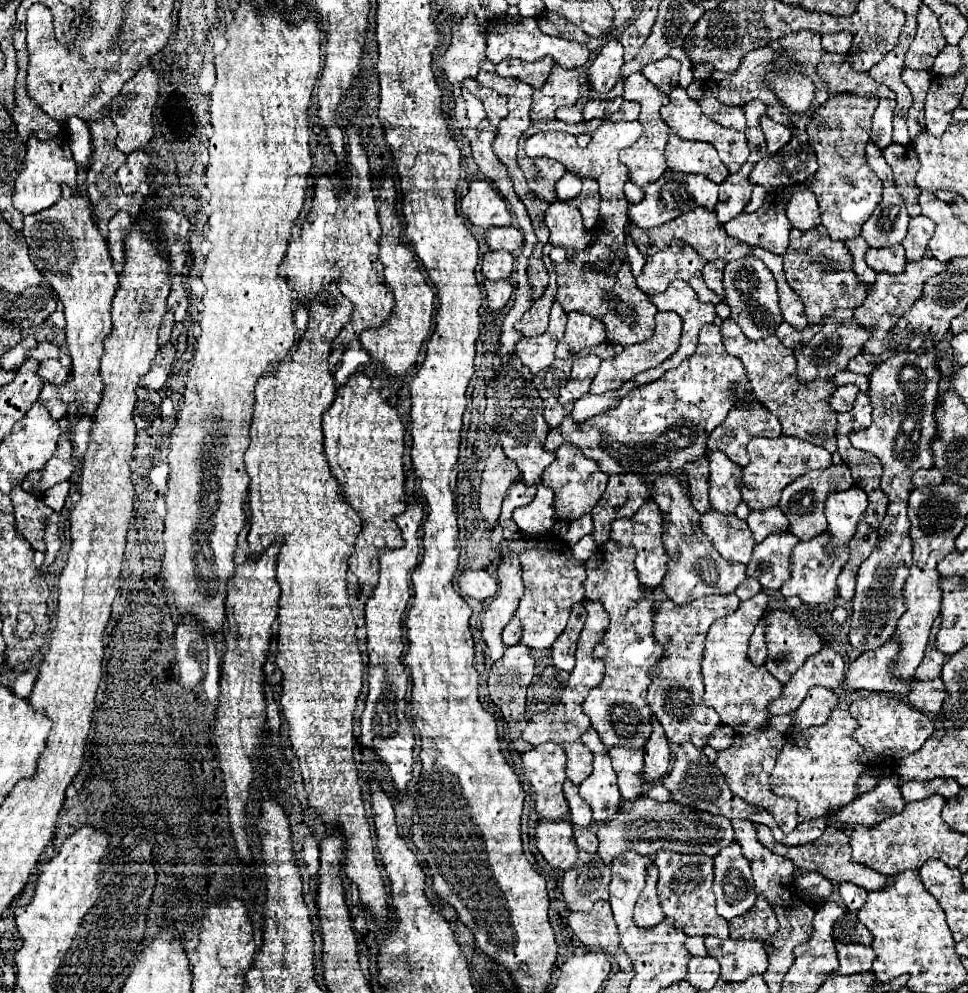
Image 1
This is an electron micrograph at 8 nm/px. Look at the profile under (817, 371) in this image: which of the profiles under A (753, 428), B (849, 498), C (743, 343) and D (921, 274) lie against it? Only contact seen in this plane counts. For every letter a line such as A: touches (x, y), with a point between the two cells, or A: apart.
A: apart
B: apart
C: touches (796, 372)
D: touches (866, 329)

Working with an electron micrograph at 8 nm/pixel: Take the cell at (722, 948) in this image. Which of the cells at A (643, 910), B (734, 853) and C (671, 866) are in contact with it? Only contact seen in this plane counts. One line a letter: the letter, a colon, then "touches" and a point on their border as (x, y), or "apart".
A: apart
B: apart
C: touches (717, 936)

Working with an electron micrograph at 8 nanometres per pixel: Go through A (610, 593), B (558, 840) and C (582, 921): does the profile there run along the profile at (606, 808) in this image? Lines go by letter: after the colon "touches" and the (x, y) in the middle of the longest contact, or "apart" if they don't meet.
A: touches (599, 737)
B: apart
C: apart

